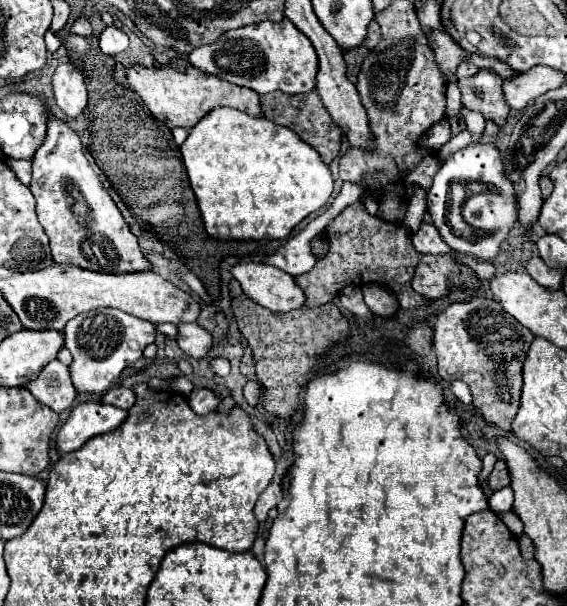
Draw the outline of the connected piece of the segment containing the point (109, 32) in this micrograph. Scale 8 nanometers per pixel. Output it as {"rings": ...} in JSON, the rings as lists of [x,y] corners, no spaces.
{"rings":[[[108,26],[108,28],[100,34],[100,50],[102,50],[104,54],[114,56],[114,54],[124,52],[126,48],[128,48],[128,36],[126,36],[122,30],[118,30],[116,26]]]}

